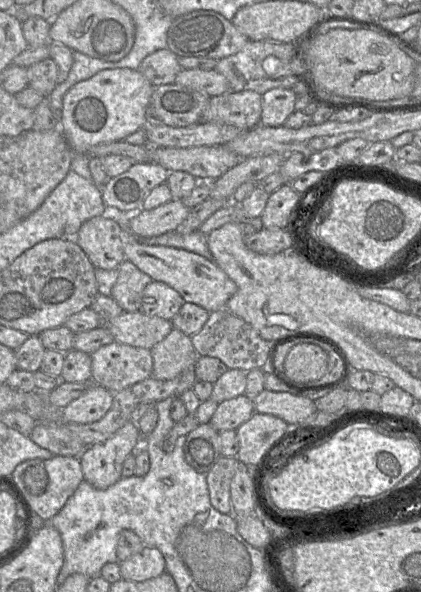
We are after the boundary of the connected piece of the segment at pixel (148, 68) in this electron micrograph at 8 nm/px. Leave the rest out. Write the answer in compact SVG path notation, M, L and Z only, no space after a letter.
M168 48L156 50L146 56L138 70L155 87L175 83L176 76L182 70L178 56Z

